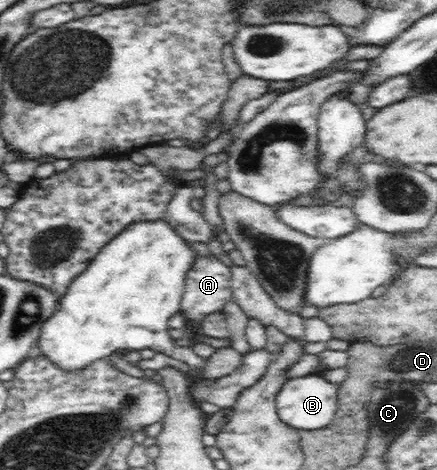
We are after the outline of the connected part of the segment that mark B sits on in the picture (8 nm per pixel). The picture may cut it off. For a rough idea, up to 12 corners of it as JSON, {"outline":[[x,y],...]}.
{"outline":[[321,374],[290,378],[276,397],[298,430],[335,420],[342,384]]}

